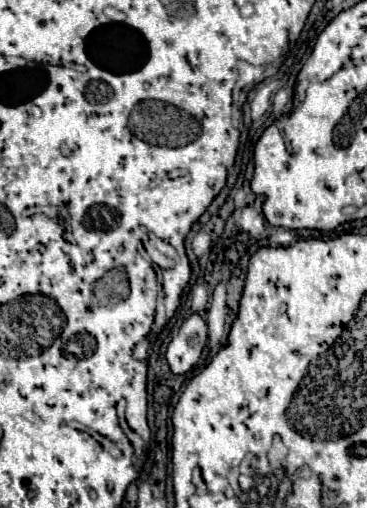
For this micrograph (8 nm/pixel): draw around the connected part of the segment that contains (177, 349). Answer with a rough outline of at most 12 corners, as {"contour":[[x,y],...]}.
{"contour":[[191,314],[167,346],[173,374],[189,372],[207,342],[207,324]]}

